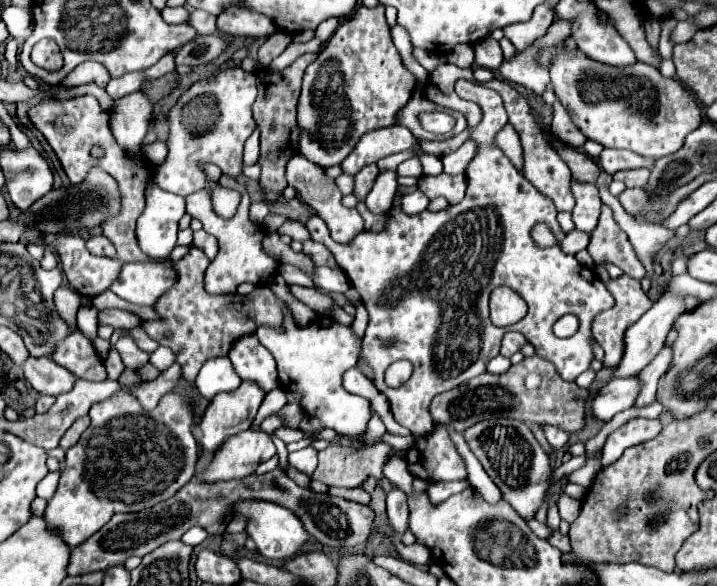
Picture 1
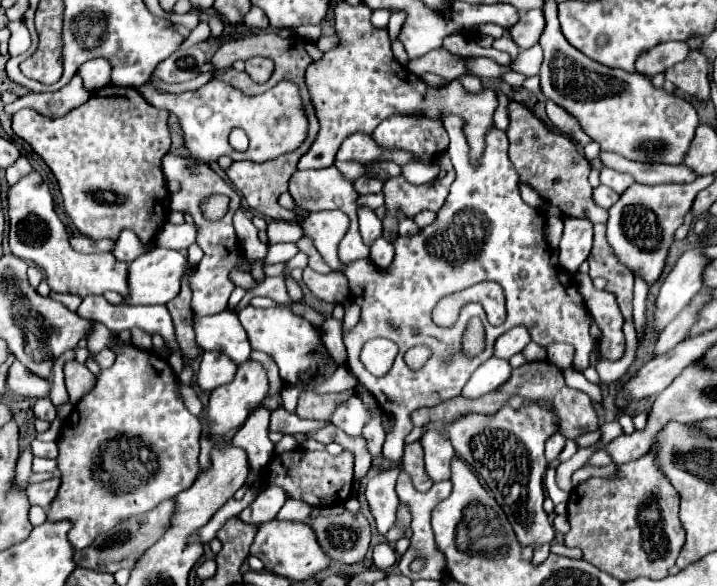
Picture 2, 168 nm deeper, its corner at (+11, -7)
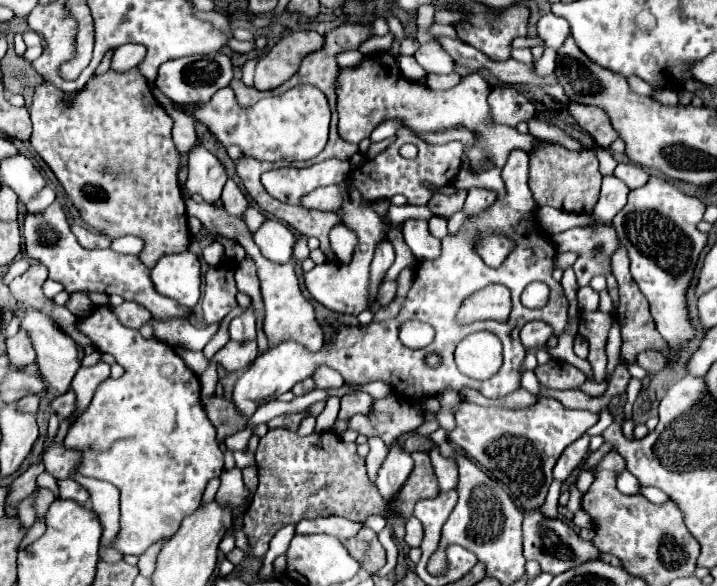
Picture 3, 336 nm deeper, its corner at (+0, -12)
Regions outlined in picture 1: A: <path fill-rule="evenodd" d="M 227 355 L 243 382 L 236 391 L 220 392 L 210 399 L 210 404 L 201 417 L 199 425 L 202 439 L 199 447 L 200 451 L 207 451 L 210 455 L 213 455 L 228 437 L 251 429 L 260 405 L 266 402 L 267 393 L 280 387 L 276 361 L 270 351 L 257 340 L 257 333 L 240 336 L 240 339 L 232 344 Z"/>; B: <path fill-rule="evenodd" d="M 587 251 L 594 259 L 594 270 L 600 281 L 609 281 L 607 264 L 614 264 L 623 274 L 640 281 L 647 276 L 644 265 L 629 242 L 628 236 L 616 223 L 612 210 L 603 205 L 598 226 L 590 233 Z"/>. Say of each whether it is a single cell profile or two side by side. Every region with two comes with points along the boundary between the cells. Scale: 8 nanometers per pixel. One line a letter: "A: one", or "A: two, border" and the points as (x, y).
A: two, border (242, 380), (252, 380), (266, 393)
B: one

